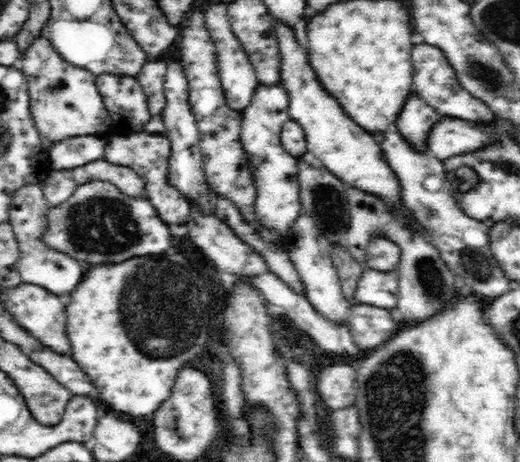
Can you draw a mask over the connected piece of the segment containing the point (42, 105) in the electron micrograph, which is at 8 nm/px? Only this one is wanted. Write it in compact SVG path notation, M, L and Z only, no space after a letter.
M36 37L31 48L19 60L18 66L25 74L29 92L29 108L37 126L43 150L52 144L74 136L102 135L110 126L110 114L102 102L96 85L96 75L86 69L68 64L54 51L45 37Z

